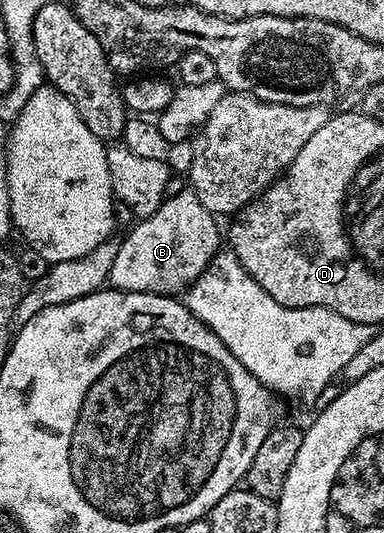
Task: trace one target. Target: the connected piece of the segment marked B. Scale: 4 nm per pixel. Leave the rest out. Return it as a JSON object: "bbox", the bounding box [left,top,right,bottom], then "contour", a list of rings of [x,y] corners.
{"bbox":[108,187,222,295],"contour":[[[184,187],[181,193],[173,192],[165,196],[163,203],[154,211],[154,215],[141,217],[136,226],[129,231],[116,246],[114,267],[110,267],[108,285],[127,293],[163,293],[180,295],[188,290],[206,271],[206,267],[222,249],[222,229],[216,226],[217,214],[202,207],[202,199],[191,188]]]}

